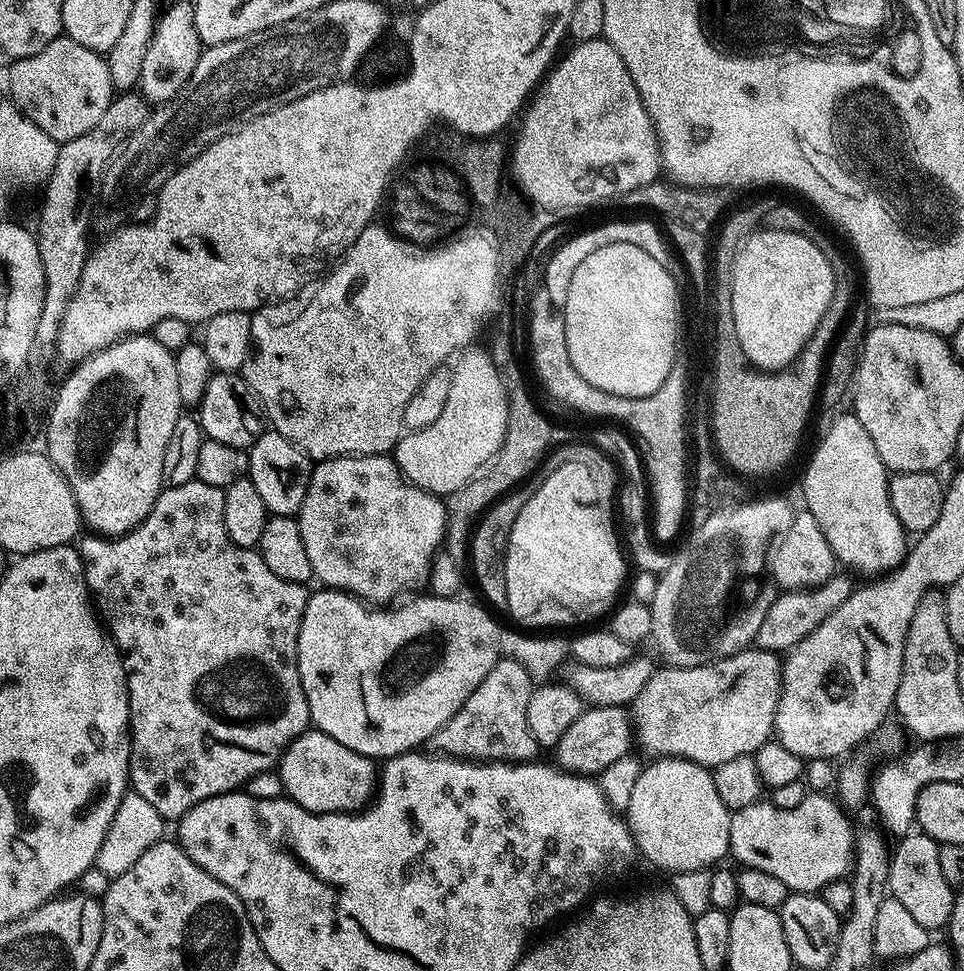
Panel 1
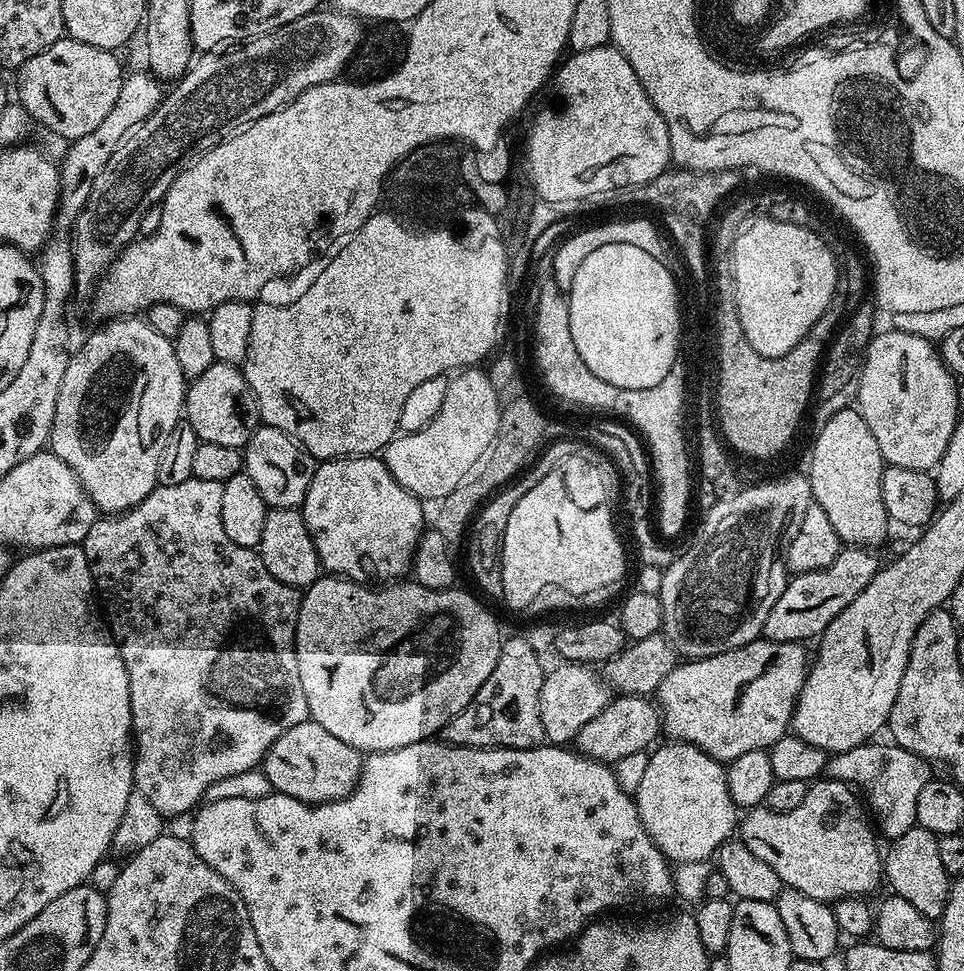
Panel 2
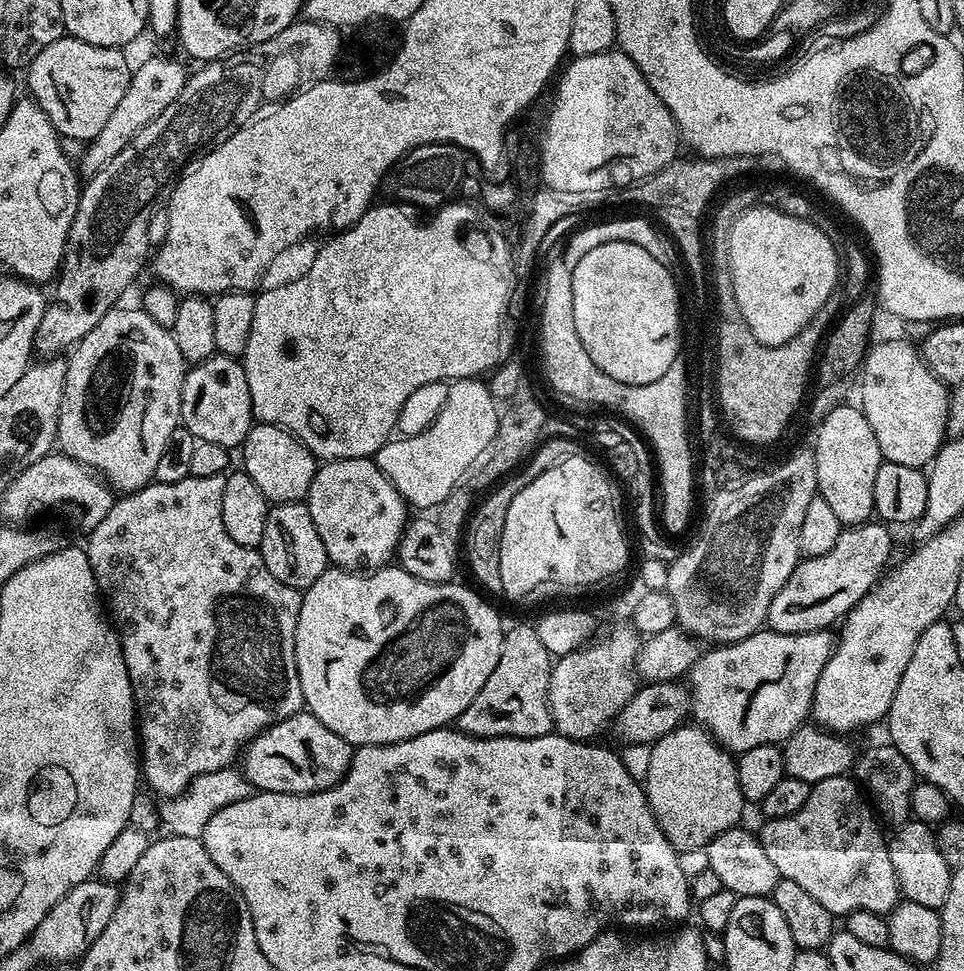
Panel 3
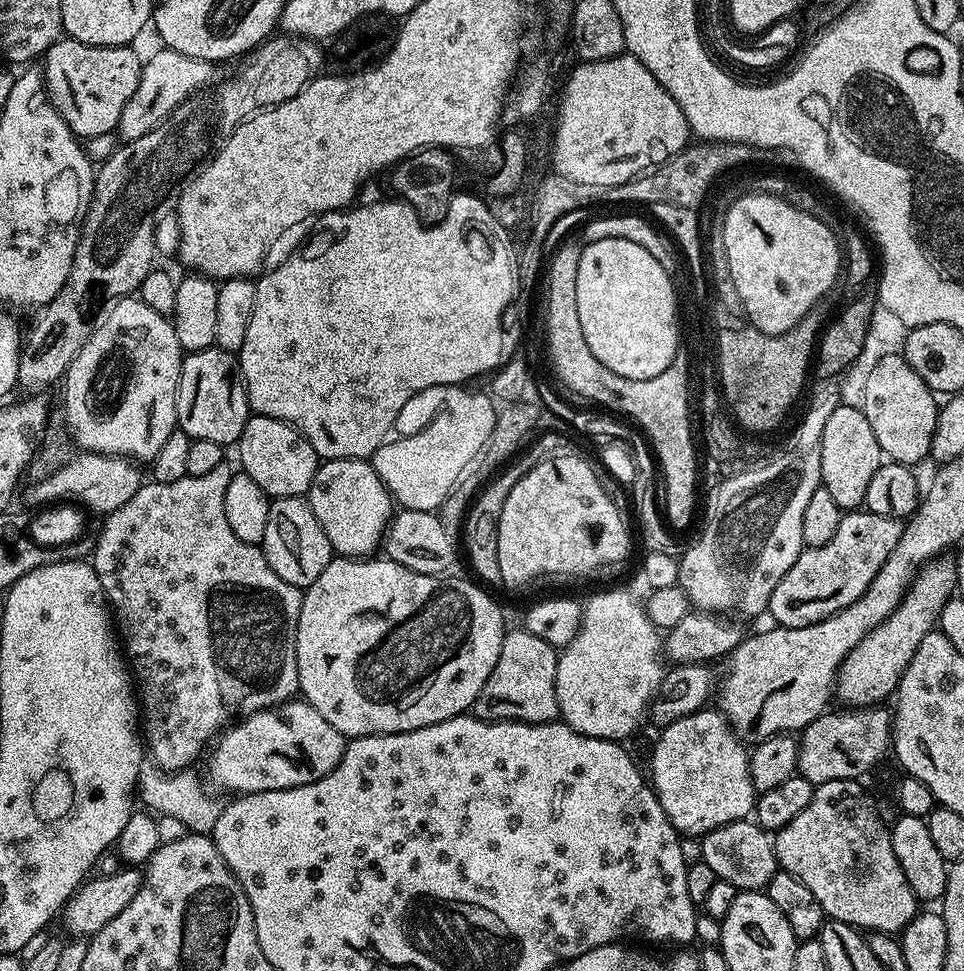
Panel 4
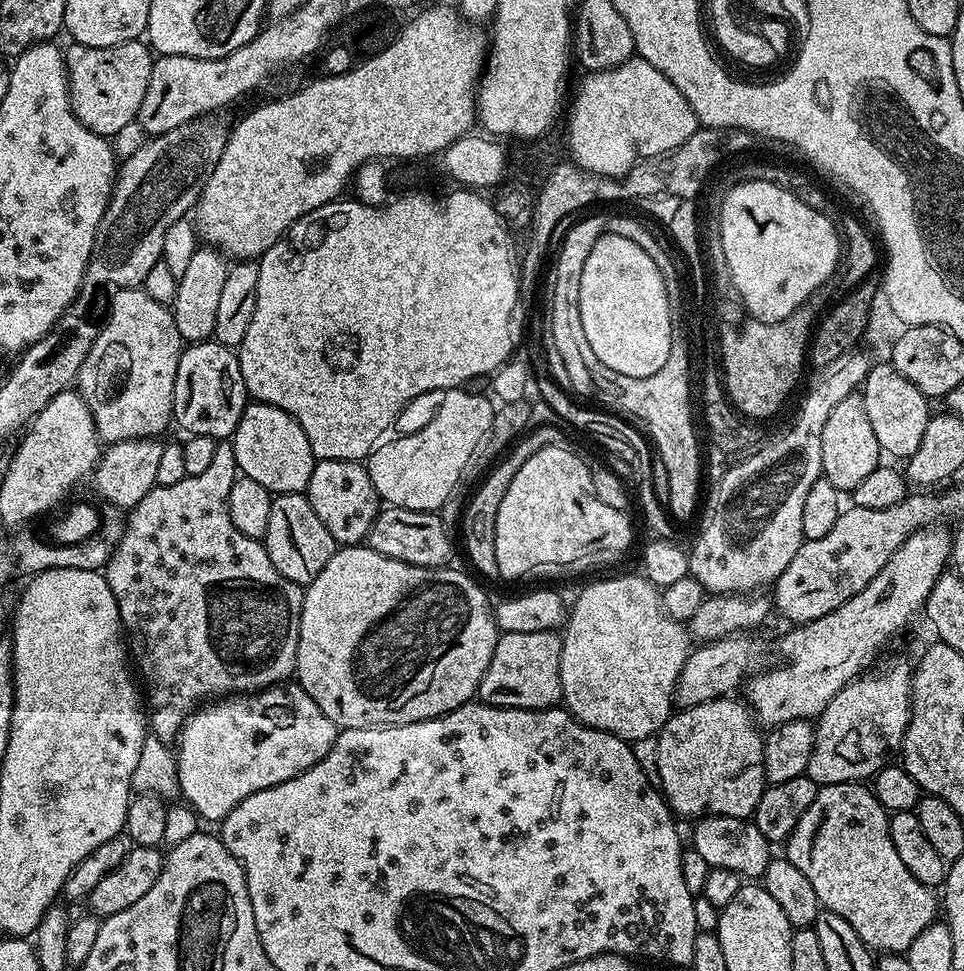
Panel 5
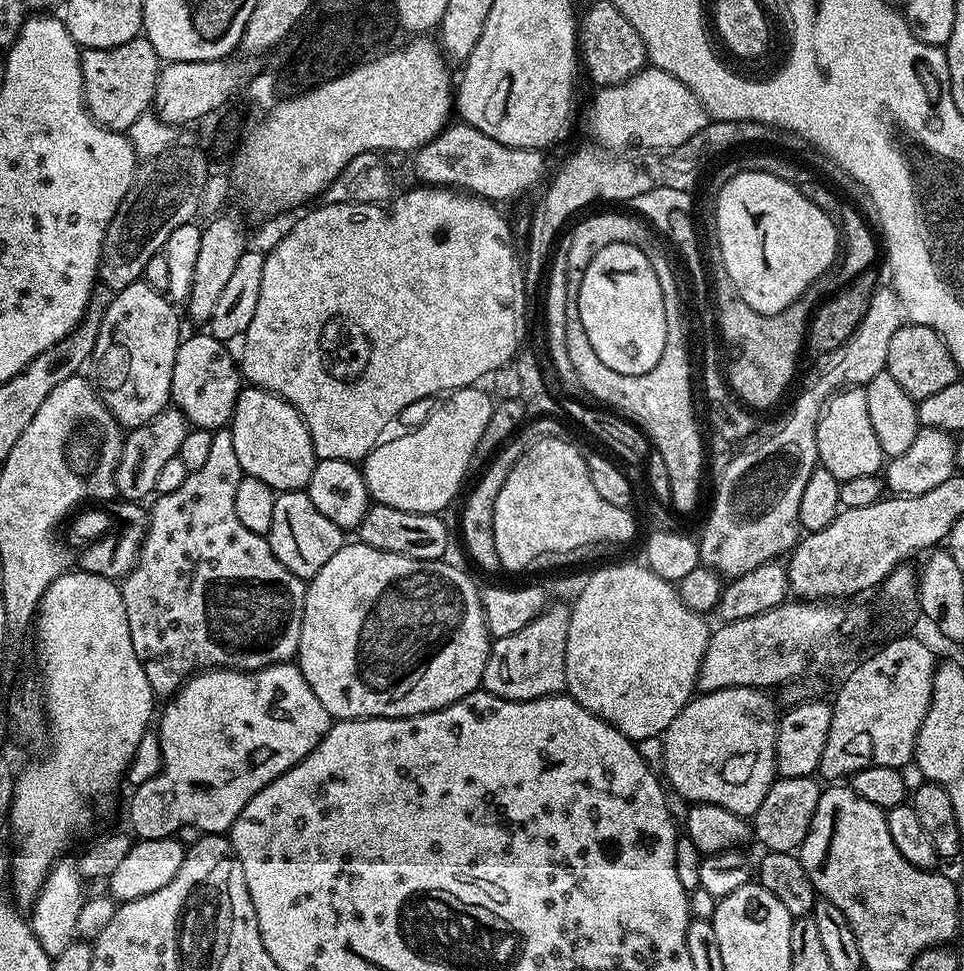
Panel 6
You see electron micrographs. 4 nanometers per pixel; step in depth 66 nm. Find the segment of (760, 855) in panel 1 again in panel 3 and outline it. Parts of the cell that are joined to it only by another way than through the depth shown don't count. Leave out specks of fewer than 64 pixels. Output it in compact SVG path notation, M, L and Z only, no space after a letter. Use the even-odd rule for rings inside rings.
M851 775L826 778L812 785L810 798L806 798L806 806L802 806L798 814L790 814L790 818L777 820L765 819L763 823L758 828L762 850L766 850L766 855L770 862L774 862L778 874L790 882L798 882L798 886L806 889L817 902L822 902L822 906L826 906L833 917L847 918L858 910L888 914L900 903L902 897L898 878L894 874L894 862L890 862L886 832L884 836L873 805Z

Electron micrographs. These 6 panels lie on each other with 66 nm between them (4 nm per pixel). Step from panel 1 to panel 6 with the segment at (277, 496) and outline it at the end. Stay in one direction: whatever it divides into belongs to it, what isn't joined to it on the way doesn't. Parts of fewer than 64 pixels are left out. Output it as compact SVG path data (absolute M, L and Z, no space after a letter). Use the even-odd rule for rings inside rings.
M241 387L230 431L234 438L234 454L238 454L244 475L266 482L266 486L278 494L307 489L318 457L306 422L293 404L264 388Z

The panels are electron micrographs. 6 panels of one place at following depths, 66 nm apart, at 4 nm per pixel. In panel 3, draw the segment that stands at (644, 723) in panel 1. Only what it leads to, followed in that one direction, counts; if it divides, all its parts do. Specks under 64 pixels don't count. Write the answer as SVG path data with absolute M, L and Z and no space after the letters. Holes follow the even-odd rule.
M761 630L750 634L745 640L739 640L733 644L709 647L707 651L701 655L699 662L693 666L691 672L689 672L686 677L687 683L690 685L691 719L695 721L699 727L707 728L712 734L712 739L715 740L720 747L728 749L728 751L733 754L739 754L746 750L754 750L754 746L766 746L767 744L783 745L784 741L790 738L790 734L794 734L794 730L798 730L801 724L809 719L816 683L822 674L822 670L826 666L826 662L832 657L833 647L834 636L833 633L828 630L822 632L807 632L806 634L782 634L781 632L771 630Z

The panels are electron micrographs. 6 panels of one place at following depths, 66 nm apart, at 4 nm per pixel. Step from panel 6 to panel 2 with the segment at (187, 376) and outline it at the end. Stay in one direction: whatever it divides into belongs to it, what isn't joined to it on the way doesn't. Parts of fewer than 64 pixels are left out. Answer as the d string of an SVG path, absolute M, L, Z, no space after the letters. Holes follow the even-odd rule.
M212 364L210 370L202 370L187 385L184 393L183 419L194 430L197 440L201 442L214 442L218 446L234 446L243 449L249 438L255 434L258 425L261 423L260 411L256 405L256 395L246 382L243 371L234 364Z

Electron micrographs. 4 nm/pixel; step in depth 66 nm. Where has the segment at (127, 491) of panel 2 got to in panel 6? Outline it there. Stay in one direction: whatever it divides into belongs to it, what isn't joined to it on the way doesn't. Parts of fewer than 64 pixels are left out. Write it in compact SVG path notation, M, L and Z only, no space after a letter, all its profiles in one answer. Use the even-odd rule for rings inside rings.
M143 279L119 289L104 312L104 320L99 321L100 333L96 348L92 351L90 368L96 371L94 387L110 414L119 422L121 429L131 430L153 420L163 408L169 407L172 398L174 378L174 358L182 339L180 320L176 317L173 301L167 295L154 290Z

